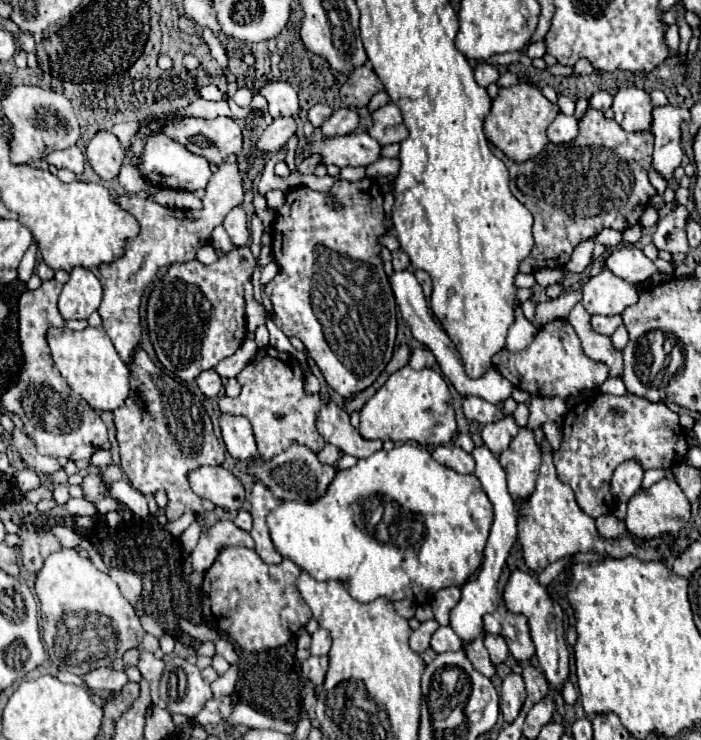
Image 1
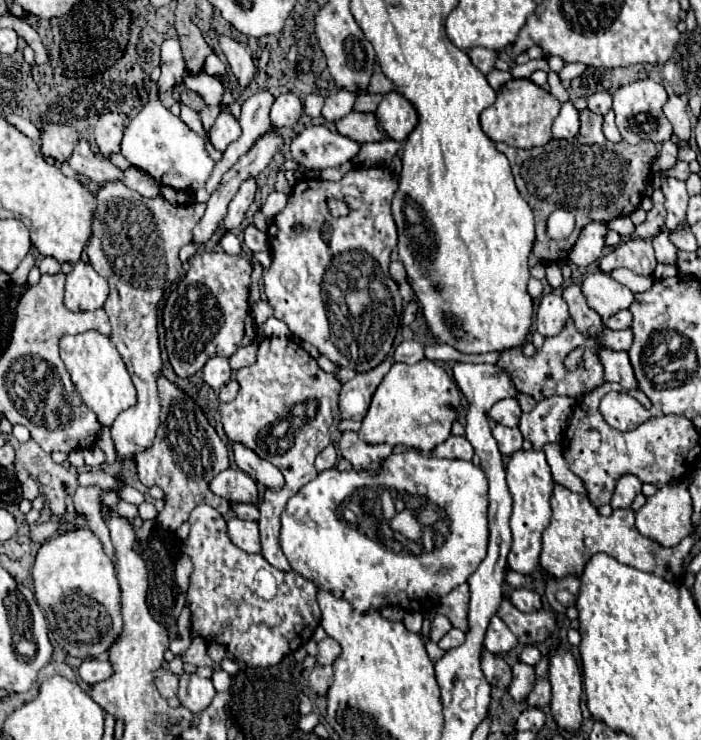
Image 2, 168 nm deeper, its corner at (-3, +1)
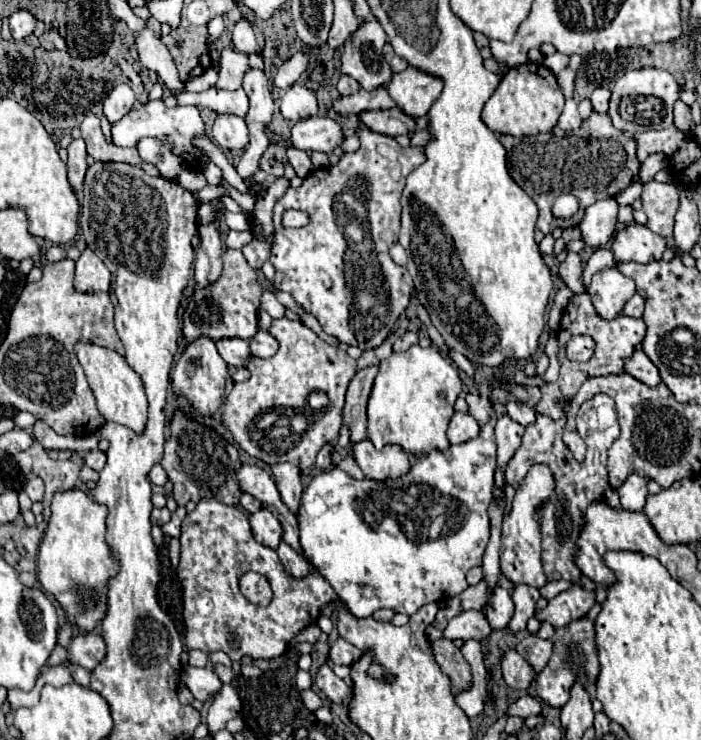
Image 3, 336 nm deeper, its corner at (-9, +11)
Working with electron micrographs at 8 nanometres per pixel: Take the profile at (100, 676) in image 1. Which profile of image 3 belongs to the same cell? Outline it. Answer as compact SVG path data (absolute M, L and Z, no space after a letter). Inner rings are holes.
M93 631L79 633L79 635L71 637L67 653L75 663L85 667L87 671L93 671L95 665L99 665L99 661L103 661L103 657L105 657L103 637Z

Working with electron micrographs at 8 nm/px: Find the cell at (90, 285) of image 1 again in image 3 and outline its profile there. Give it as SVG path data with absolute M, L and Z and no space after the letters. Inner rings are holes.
M85 249L81 253L81 257L77 259L73 285L81 293L109 291L109 287L111 287L111 271L105 267L105 263L91 249Z

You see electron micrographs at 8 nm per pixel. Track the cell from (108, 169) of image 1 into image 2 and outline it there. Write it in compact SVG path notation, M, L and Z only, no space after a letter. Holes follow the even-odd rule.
M105 113L95 125L95 141L103 157L121 151L121 139L125 131L125 119L119 113Z

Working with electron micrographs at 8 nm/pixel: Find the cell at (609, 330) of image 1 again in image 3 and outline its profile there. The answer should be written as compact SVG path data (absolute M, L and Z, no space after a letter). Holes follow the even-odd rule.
M635 293L627 303L625 303L625 309L623 309L623 315L627 317L641 317L643 315L643 307L645 307L645 299Z

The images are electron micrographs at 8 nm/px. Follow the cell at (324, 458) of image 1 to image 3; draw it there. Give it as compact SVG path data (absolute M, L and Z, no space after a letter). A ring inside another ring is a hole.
M325 445L325 447L317 453L317 459L315 459L315 471L325 471L325 469L331 467L329 449L331 449L331 445Z

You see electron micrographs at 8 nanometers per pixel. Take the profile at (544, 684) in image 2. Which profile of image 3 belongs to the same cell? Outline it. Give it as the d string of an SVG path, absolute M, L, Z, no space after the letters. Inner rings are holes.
M589 617L577 619L565 627L559 627L553 635L553 655L545 669L537 675L537 695L543 703L551 707L563 707L569 701L569 691L573 683L581 683L585 689L593 687L599 675L599 659L597 659L597 645L595 645L595 623Z

